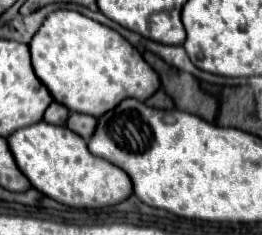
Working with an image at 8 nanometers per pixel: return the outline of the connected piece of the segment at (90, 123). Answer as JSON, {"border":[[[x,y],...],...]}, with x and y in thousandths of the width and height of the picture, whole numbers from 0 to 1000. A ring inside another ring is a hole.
{"border":[[[275,477],[252,536],[260,536],[275,562],[305,570],[321,596],[344,596],[351,570],[359,570],[359,553],[366,553],[366,528],[374,528],[374,511],[366,511],[359,494],[328,494],[328,485],[290,485],[290,477]]]}

